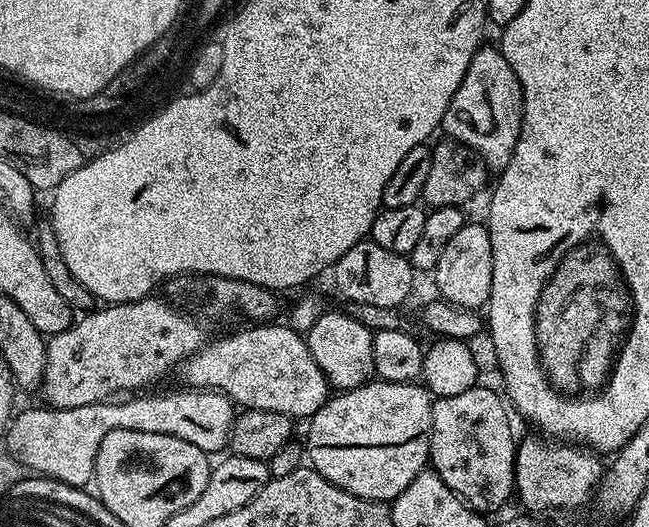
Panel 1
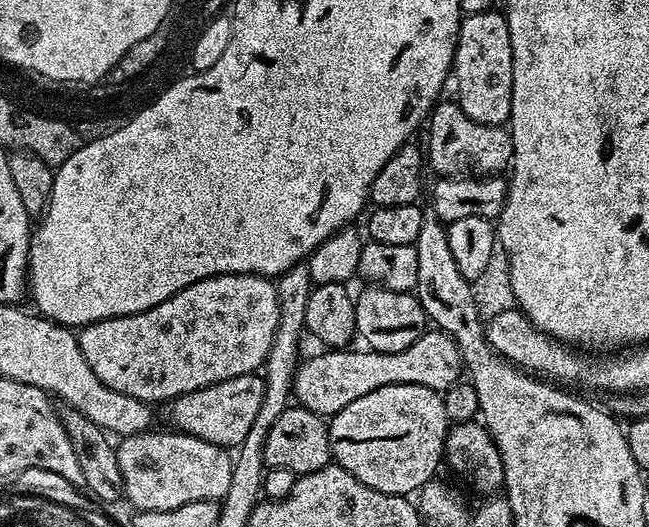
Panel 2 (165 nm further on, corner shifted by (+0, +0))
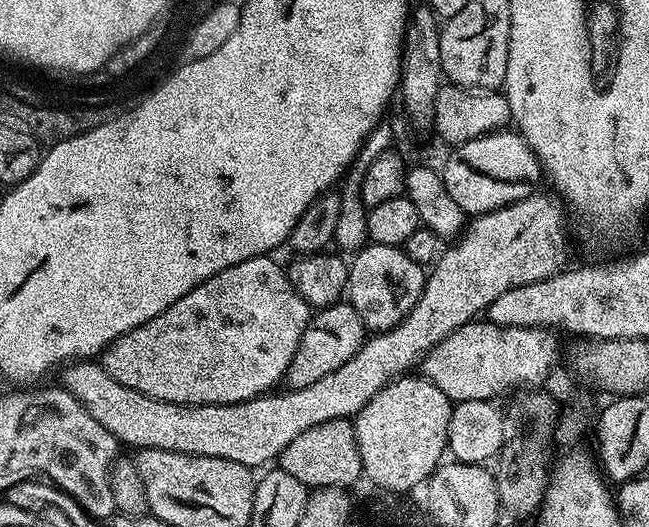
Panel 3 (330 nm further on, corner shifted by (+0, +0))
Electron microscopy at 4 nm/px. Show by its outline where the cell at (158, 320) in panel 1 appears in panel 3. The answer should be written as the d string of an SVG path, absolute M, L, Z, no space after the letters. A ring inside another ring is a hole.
M271 255L255 256L246 262L238 262L238 266L230 266L218 274L214 274L205 284L200 284L190 294L178 298L162 314L158 314L150 322L122 334L119 338L108 345L102 353L102 363L105 370L112 375L122 386L130 386L130 390L138 390L143 396L153 396L166 402L175 404L237 404L243 400L253 400L256 396L271 393L277 387L276 383L283 381L287 374L291 359L294 358L298 348L299 339L307 330L310 321L310 306L298 293L296 285L288 278L287 271L272 261Z

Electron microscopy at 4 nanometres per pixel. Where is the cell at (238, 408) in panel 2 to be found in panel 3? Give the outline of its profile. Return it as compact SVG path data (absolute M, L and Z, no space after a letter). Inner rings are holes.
M337 302L330 307L319 309L309 321L306 331L299 339L298 348L288 367L285 383L289 389L301 389L318 382L340 366L344 365L360 351L366 339L366 329L361 320L361 315L354 310L352 304Z

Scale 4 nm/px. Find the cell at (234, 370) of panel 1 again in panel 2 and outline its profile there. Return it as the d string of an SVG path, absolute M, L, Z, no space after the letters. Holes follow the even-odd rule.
M426 330L414 342L414 346L406 346L401 352L352 352L353 350L324 350L321 356L312 356L308 361L296 369L294 377L294 396L299 407L309 408L319 416L331 418L336 416L343 407L349 406L350 402L357 401L364 394L372 390L378 390L382 386L390 386L394 383L416 383L424 387L430 387L441 394L448 391L453 384L457 383L462 376L462 361L460 348L452 337L439 330Z

